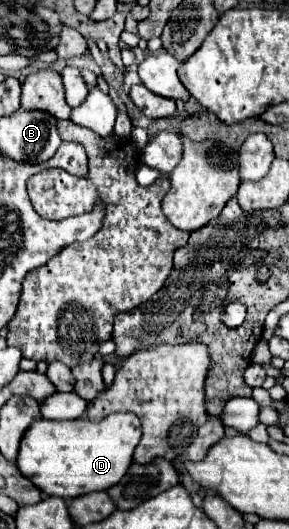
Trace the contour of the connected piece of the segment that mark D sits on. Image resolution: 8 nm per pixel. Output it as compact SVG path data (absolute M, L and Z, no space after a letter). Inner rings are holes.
M118 412L110 414L108 418L102 418L100 422L92 422L88 418L78 418L78 420L36 420L32 426L24 432L22 442L20 442L20 452L18 452L18 470L42 492L48 496L60 496L64 500L98 492L98 490L108 490L110 486L118 484L126 470L132 464L132 454L136 444L140 442L140 420L136 414L130 412Z

